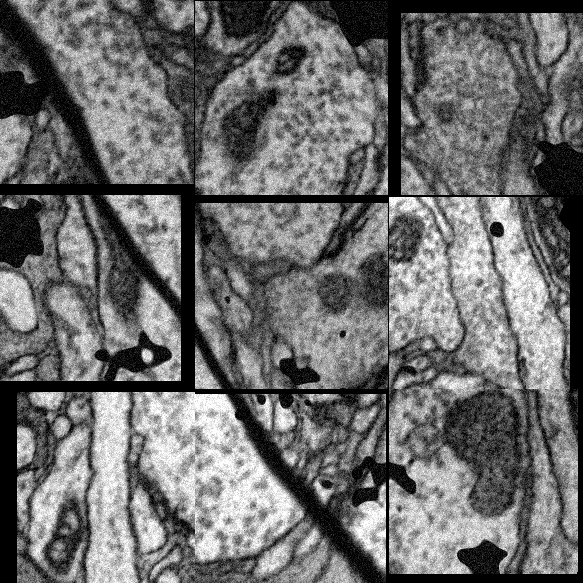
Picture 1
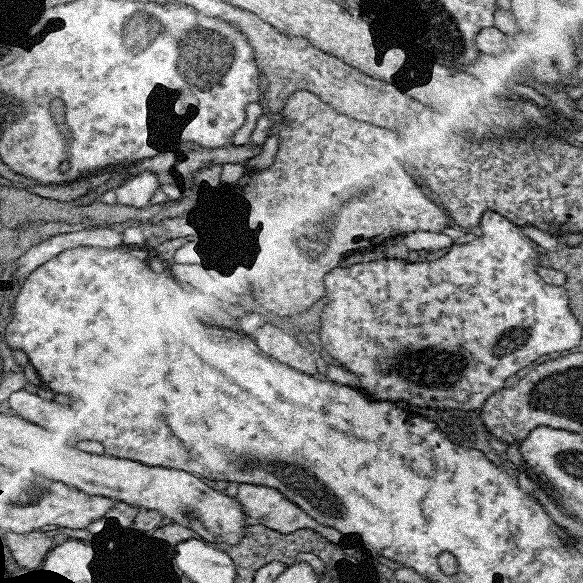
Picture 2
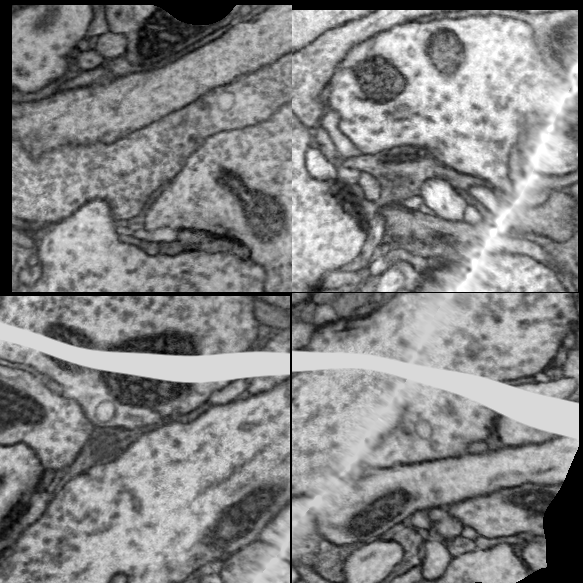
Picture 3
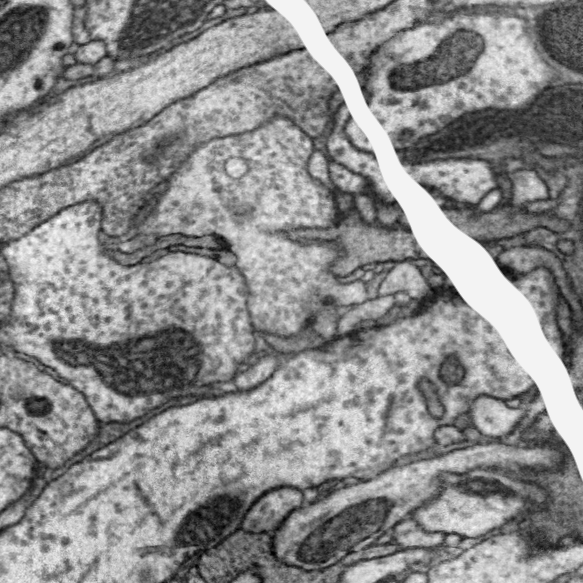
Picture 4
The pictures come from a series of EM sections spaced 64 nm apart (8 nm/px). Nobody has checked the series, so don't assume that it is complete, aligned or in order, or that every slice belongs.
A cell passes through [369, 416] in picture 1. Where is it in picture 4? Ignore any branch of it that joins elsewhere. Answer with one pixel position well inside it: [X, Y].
[366, 207]

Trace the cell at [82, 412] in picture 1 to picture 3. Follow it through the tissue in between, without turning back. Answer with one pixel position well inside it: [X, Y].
[444, 524]

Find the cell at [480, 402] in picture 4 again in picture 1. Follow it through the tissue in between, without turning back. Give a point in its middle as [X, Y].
[148, 529]

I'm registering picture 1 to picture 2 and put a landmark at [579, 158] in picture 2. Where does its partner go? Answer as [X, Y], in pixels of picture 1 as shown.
[493, 44]

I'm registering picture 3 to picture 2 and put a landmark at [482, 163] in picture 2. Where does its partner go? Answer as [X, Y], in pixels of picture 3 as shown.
[103, 156]

